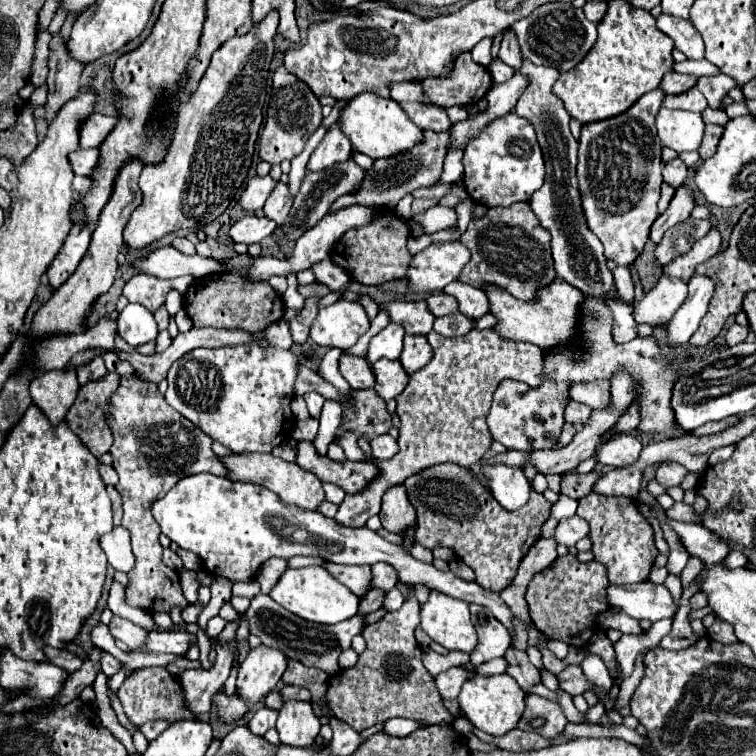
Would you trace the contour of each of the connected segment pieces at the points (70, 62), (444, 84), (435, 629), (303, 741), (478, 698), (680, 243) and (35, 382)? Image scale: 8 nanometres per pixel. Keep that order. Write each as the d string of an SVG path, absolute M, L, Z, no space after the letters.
M61 32L53 34L51 38L51 56L49 56L49 96L47 96L47 120L55 116L55 112L73 96L79 94L79 78L83 72L83 64L73 60L67 42Z
M463 52L457 62L455 62L455 68L453 68L453 74L449 78L427 78L421 82L427 98L433 102L433 104L439 104L439 106L469 106L469 104L475 104L479 102L487 90L493 86L493 80L491 80L491 74L485 66L479 66L473 58L471 58L471 52Z
M437 590L429 592L429 600L421 604L421 628L447 650L471 652L477 644L469 604Z
M291 700L279 710L277 732L283 744L289 746L311 746L319 734L321 722L313 712L311 702Z
M473 674L473 678L467 678L467 682L461 688L459 706L461 706L463 714L479 730L493 734L493 736L503 736L517 726L517 722L525 710L525 692L519 688L519 684L509 674L497 674L497 676Z
M687 218L685 222L675 224L675 228L669 228L663 236L663 240L659 242L657 250L655 250L655 258L657 262L663 266L667 262L671 262L675 256L681 256L685 252L689 252L689 248L703 238L707 232L711 230L711 222L709 220L695 220L695 218Z
M75 368L43 372L31 380L29 390L33 392L33 402L49 416L51 424L59 424L75 402L79 390L77 372Z

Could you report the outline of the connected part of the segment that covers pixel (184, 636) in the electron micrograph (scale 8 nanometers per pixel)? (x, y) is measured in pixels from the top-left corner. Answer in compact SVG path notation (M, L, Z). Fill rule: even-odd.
M147 632L143 650L131 650L131 652L185 654L193 640L195 640L195 636L189 636L187 632Z

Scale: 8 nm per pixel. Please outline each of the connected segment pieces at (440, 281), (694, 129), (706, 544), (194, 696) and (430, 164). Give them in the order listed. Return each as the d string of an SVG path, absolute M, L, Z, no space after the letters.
M461 242L431 244L423 252L415 254L409 264L409 292L443 290L449 282L459 278L463 266L469 262L469 256L469 250Z
M665 110L657 114L657 130L663 146L675 152L699 150L705 134L705 122L701 114L687 110Z
M666 515L665 517L667 523L671 526L671 530L675 530L683 538L683 544L687 546L687 550L691 554L703 558L703 562L715 564L731 552L731 546L725 544L725 538L715 536L715 532L707 530L705 526L679 522L668 518Z
M237 616L235 622L227 622L225 630L219 634L217 660L215 660L215 666L211 670L186 669L179 676L181 684L185 688L187 704L191 704L195 714L205 714L205 712L209 714L211 712L213 694L217 690L221 690L221 686L229 678L233 656L235 656L231 642L235 642L235 632L237 632L239 624L241 624L241 616Z
M423 130L423 140L415 144L415 148L405 150L391 158L377 158L369 170L365 170L365 178L361 182L359 192L349 196L351 204L363 204L363 206L375 206L375 208L395 208L397 202L423 186L433 186L439 182L443 174L443 160L447 154L447 140L451 140L449 132L433 132Z

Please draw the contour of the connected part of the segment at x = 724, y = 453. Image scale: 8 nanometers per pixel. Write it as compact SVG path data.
M731 444L715 450L709 457L708 463L713 466L719 462L729 459L736 449L736 444Z

